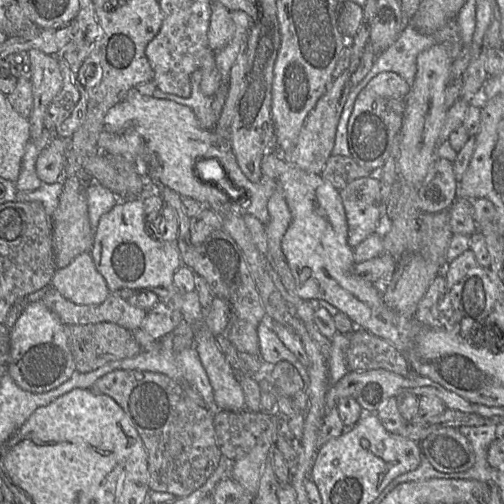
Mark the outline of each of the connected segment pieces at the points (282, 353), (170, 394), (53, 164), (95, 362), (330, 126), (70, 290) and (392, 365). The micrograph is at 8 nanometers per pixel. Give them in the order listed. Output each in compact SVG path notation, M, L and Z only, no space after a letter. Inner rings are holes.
M265 315L257 328L260 352L259 356L266 365L274 365L280 361L290 362L300 373L305 383L309 378L308 368L284 345L271 327L272 320Z
M115 370L97 379L90 390L114 399L138 431L148 455L151 491L167 492L177 498L188 496L200 488L216 469L222 453L215 437L215 413L193 402L173 379L149 371ZM172 438L183 445L178 456L167 452Z
M54 137L40 152L36 161L36 174L40 180L53 184L62 180L66 165L66 150L70 139Z
M111 322L85 325L65 325L70 350L75 361L76 371L87 373L103 365L138 355L142 348L135 340L132 332Z
M347 69L339 77L332 80L328 90L320 97L306 117L295 144L285 152L278 152L286 162L294 164L308 173L318 175L322 173L331 156L337 125L347 97L351 92L351 76L352 72Z
M89 252L80 254L66 267L57 269L51 286L63 297L79 305L101 304L110 294Z
M361 328L350 333L346 353L350 371L385 369L401 376L411 373L406 357L391 343Z

